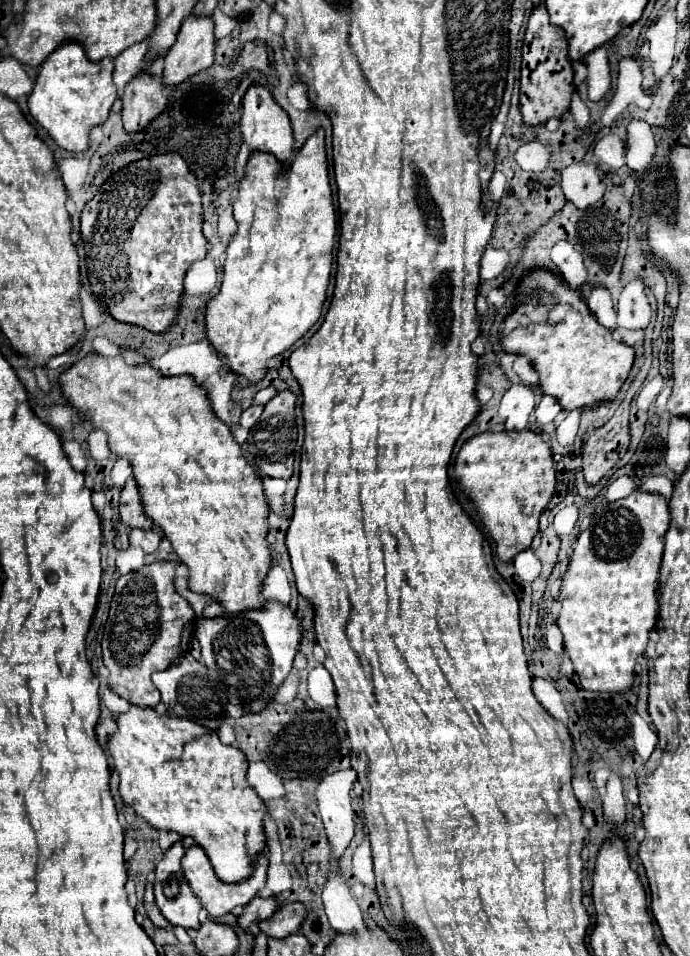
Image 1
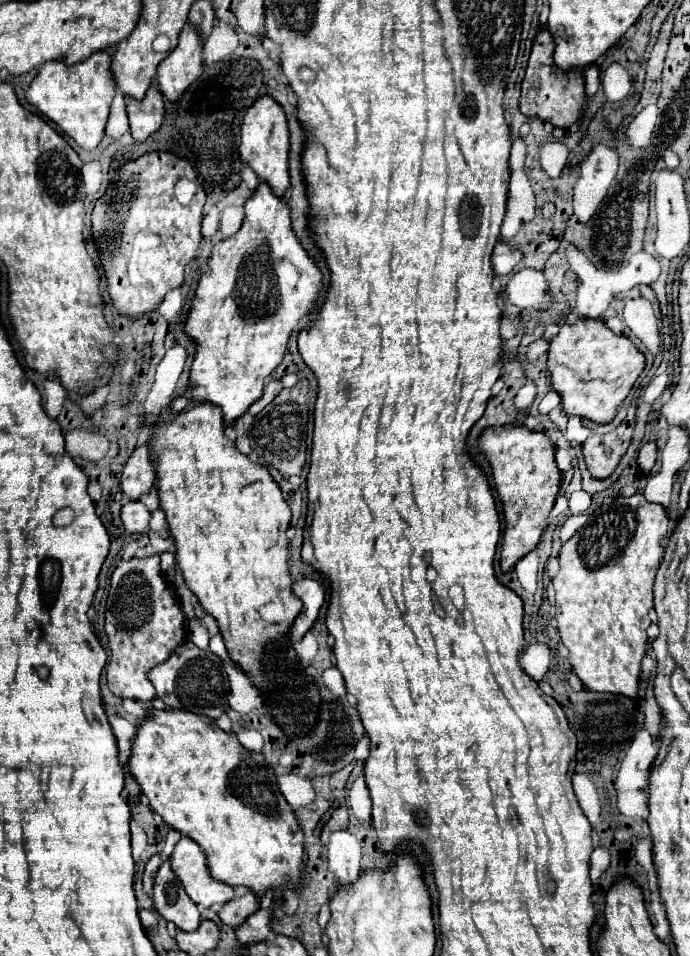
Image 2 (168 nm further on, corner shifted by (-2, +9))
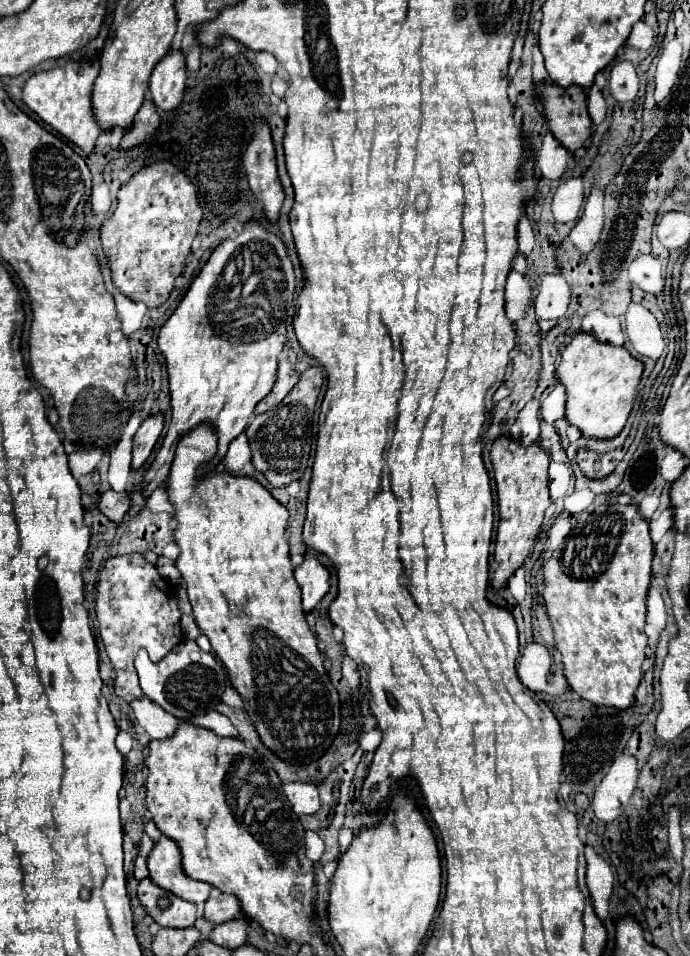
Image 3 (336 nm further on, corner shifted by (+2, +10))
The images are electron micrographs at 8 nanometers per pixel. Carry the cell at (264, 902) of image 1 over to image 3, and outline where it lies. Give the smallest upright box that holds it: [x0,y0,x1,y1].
[204,893,240,925]

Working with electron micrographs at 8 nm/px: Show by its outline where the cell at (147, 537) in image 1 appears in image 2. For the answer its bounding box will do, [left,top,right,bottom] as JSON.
[120,500,150,534]

